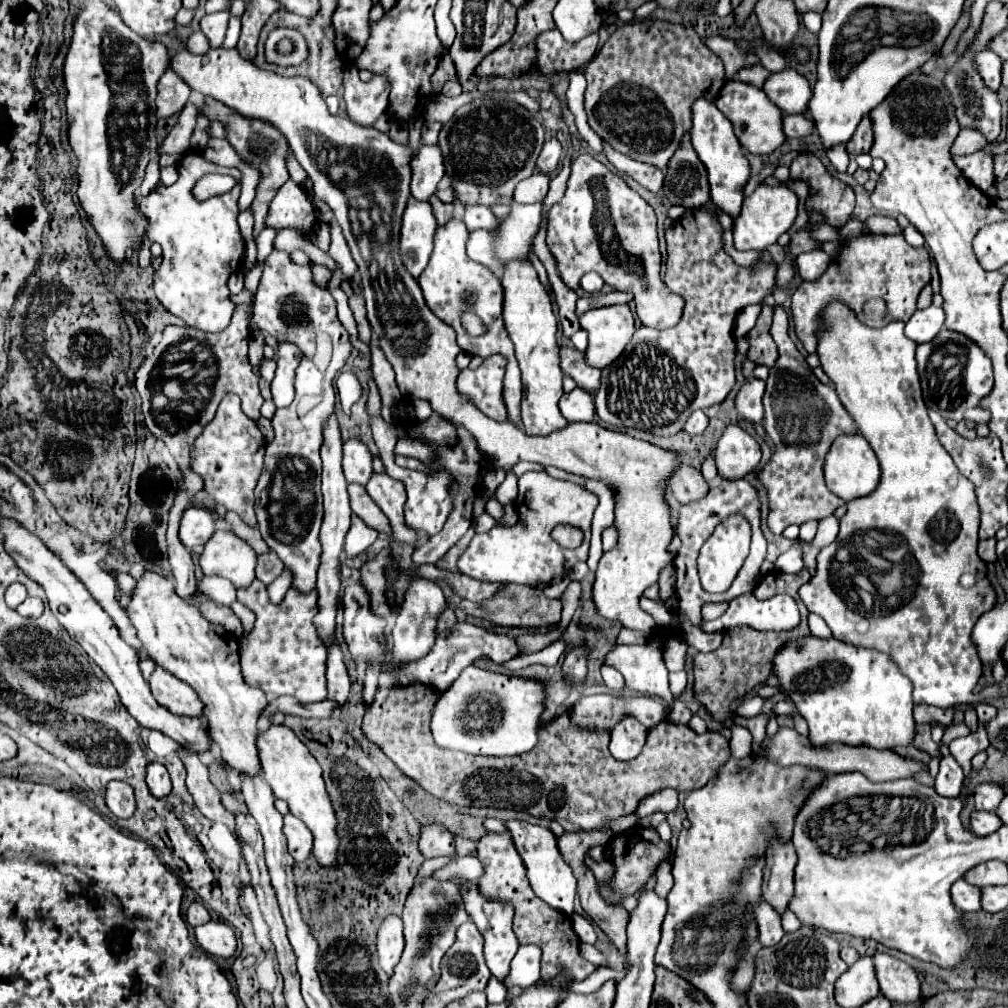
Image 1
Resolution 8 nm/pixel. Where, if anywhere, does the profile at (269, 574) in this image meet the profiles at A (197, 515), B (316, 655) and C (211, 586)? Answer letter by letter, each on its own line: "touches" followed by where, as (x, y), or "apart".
A: apart
B: touches (261, 581)
C: apart

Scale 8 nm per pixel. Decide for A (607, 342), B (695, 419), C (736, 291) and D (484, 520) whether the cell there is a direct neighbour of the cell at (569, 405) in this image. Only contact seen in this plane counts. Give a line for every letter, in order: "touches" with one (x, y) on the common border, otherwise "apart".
A: apart
B: apart
C: touches (594, 404)
D: apart

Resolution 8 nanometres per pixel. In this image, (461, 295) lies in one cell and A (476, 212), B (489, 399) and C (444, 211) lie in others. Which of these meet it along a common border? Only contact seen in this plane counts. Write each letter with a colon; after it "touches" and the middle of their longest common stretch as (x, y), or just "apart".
A: touches (465, 225)
B: touches (503, 381)
C: touches (446, 222)

